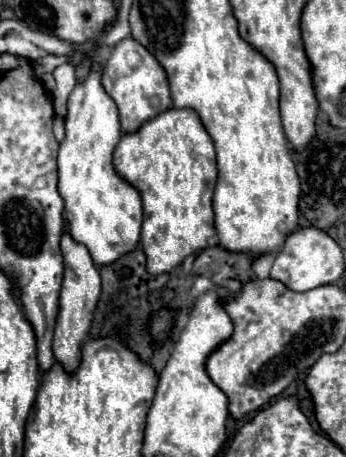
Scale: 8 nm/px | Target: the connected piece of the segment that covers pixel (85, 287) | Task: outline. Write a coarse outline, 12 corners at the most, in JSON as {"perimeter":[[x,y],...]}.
{"perimeter":[[69,232],[53,354],[75,372],[101,294],[99,268]]}

